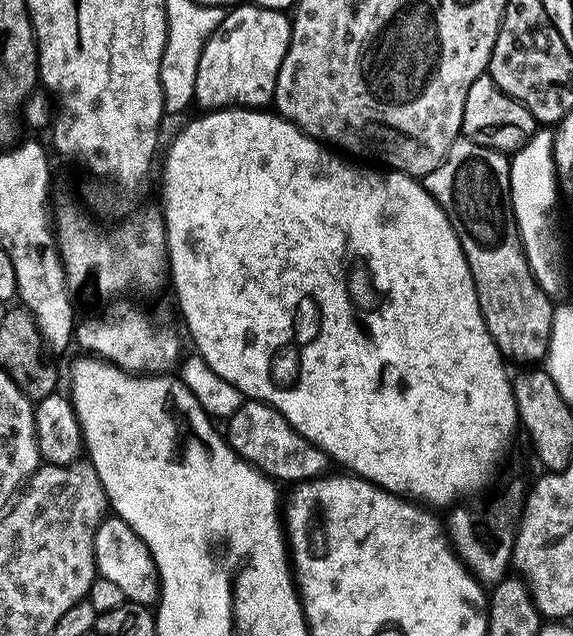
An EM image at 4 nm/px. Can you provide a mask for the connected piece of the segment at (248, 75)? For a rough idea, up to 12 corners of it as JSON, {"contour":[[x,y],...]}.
{"contour":[[254,2],[202,50],[195,103],[260,110],[292,22]]}

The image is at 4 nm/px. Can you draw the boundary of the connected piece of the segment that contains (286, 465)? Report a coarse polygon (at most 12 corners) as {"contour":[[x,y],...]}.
{"contour":[[277,408],[227,417],[241,460],[277,481],[321,475],[330,457]]}

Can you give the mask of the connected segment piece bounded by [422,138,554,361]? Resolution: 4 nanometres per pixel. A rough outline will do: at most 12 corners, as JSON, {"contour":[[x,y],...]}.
{"contour":[[458,138],[422,183],[501,353],[543,361],[553,297],[503,152]]}

